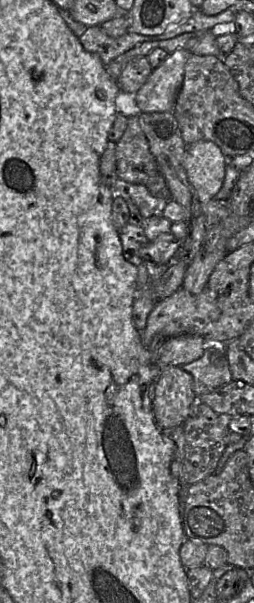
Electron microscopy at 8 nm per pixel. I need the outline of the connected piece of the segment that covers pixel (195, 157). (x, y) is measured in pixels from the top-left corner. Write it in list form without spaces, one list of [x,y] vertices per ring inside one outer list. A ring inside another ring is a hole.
[[[212,141],[187,145],[184,166],[199,200],[206,204],[221,189],[226,174],[226,156]]]

